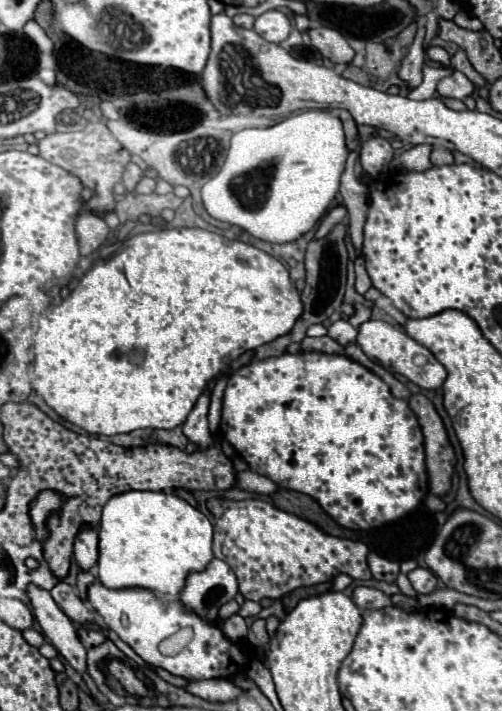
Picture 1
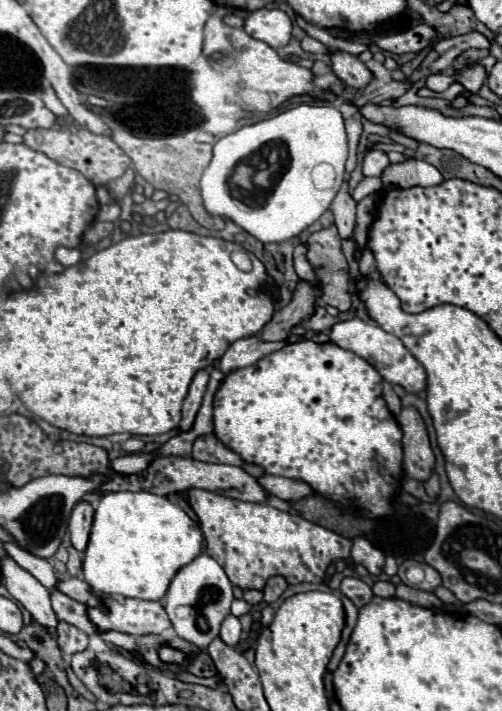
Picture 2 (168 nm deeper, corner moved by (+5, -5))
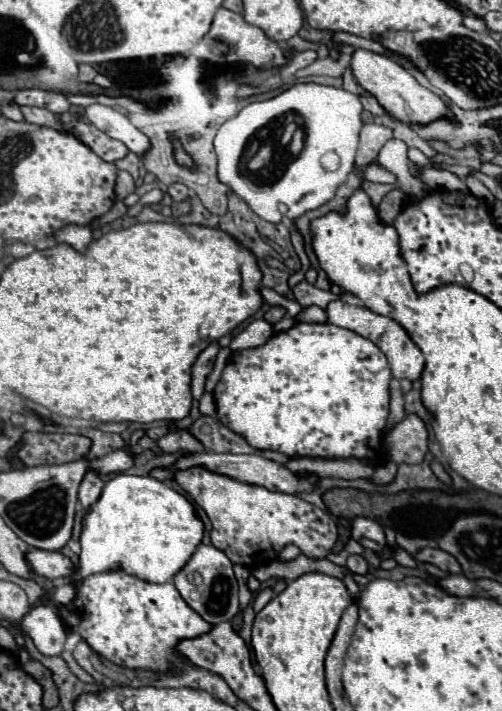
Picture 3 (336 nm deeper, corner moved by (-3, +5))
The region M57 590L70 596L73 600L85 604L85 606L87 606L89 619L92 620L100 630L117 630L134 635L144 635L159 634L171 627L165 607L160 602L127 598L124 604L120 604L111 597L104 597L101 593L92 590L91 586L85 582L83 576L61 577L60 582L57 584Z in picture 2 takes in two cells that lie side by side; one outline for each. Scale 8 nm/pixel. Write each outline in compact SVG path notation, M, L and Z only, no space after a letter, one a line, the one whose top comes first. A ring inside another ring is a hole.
M83 576L78 577L61 577L57 584L57 590L63 592L73 600L82 602L90 608L99 608L105 615L108 615L108 608L103 605L103 597L101 593L92 590L91 586L85 582Z
M103 597L108 615L99 608L87 607L89 619L100 630L117 630L134 635L159 634L171 627L164 605L157 601L127 598L120 604L111 597Z

